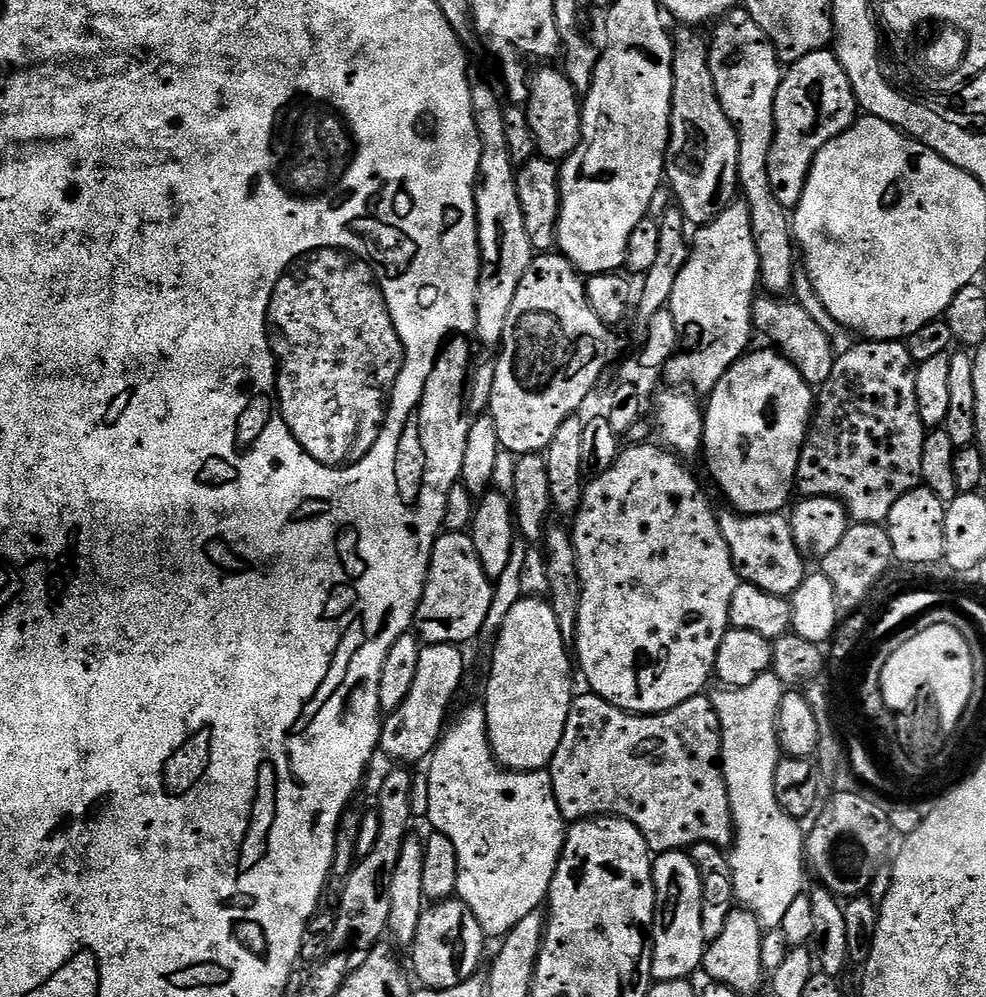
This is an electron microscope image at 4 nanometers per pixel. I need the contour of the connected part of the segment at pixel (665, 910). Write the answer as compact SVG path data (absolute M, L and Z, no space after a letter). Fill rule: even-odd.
M687 851L661 852L655 857L652 877L656 887L658 926L652 930L652 978L687 980L701 971L706 951L702 934L702 882Z

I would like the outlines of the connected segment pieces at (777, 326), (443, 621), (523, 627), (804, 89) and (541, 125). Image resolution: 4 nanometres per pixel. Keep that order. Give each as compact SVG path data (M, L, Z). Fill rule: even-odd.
M788 298L757 299L752 306L752 322L757 333L765 332L773 340L775 347L813 386L826 383L834 370L837 353L832 352L832 340L824 333L824 328L800 304L791 304Z
M441 531L434 542L428 581L416 611L414 628L419 639L424 644L457 646L464 646L467 640L475 641L486 622L486 614L490 614L493 591L493 581L482 568L482 558L478 558L471 535Z
M539 595L521 598L514 606L514 610L510 610L510 614L506 614L506 622L502 622L502 626L494 641L495 648L496 650L492 654L492 669L488 672L488 693L482 698L482 705L488 714L489 739L492 742L493 754L500 765L515 772L547 769L558 750L558 742L562 742L562 734L566 730L566 722L568 721L568 715L572 709L572 701L574 699L574 691L572 692L572 668L574 672L574 660L570 655L569 645L562 638L562 630L558 630L558 618L554 618L554 610L551 603Z
M825 50L823 52L811 52L806 54L806 58L802 58L797 64L791 65L781 75L780 85L778 86L778 94L774 98L774 122L776 123L776 133L774 134L774 142L770 146L770 187L774 190L774 195L778 198L778 202L782 202L782 206L789 210L794 210L798 206L798 202L802 198L802 190L808 181L808 175L812 169L814 158L818 154L818 150L822 150L822 146L826 146L826 142L830 142L838 134L842 134L848 127L855 124L858 119L858 105L854 96L854 90L850 86L850 78L846 76L846 70L842 70L842 62L838 62L835 51Z
M540 66L528 86L526 111L530 130L536 139L536 151L553 162L563 162L580 145L580 131L584 123L580 117L581 97L574 90L570 78L559 67Z

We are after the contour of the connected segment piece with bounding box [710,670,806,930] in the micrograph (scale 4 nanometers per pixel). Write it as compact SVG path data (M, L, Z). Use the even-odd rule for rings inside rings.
M769 670L766 674L754 678L750 686L721 687L719 691L711 693L710 699L714 710L718 710L722 734L720 762L724 769L732 806L734 843L731 845L728 861L732 867L734 890L737 901L747 911L756 913L765 929L776 930L779 929L782 918L786 918L786 909L794 903L794 898L798 898L805 891L804 872L806 876L805 829L784 813L782 806L778 806L778 798L774 794L774 774L782 758L780 733L776 728L786 685L776 677L775 672Z

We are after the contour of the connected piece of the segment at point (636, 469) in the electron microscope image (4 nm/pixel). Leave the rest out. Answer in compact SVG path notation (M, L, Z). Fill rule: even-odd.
M652 442L625 447L614 462L614 466L606 470L606 474L593 476L587 481L579 511L574 516L576 525L571 525L570 528L573 546L576 547L582 586L582 602L578 610L578 626L574 641L574 656L578 661L579 671L580 668L584 671L584 676L592 687L589 689L595 695L633 714L668 712L671 708L682 706L682 702L705 691L708 679L711 681L716 671L716 659L718 648L722 646L722 638L726 638L730 630L730 600L734 598L734 590L738 590L738 586L742 583L732 561L730 546L726 546L726 538L722 538L717 509L712 509L707 494L700 489L699 482L692 477L691 470L684 464L687 463L675 452L663 446L655 448Z

